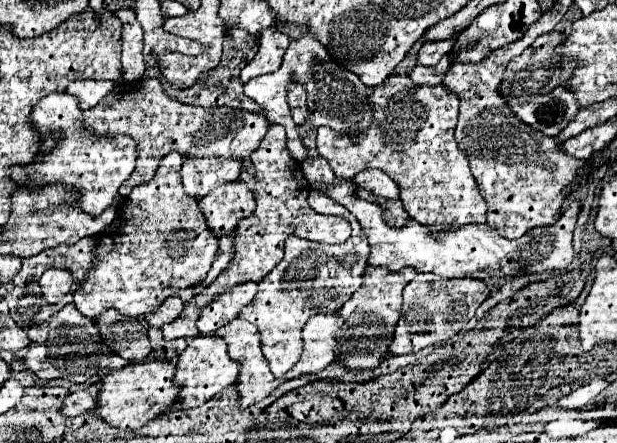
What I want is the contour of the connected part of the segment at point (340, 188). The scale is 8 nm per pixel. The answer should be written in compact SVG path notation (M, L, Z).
M334 179L334 183L312 183L312 189L330 195L334 201L350 209L360 221L364 235L370 243L368 265L380 265L390 271L400 271L404 267L414 267L418 273L434 273L440 277L470 277L476 269L496 269L498 277L522 273L542 273L548 269L564 269L572 257L572 231L580 213L580 203L572 201L564 213L548 227L534 227L520 239L508 241L494 233L488 225L466 225L446 231L430 231L430 227L410 219L406 227L390 227L384 219L380 203L364 201L356 193L356 183L352 179Z

